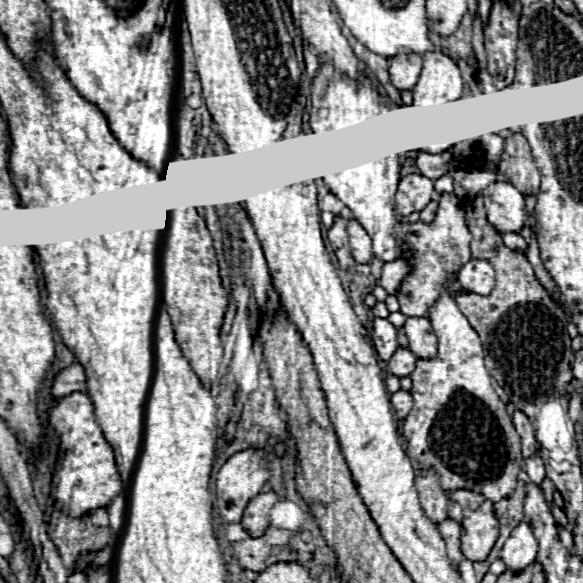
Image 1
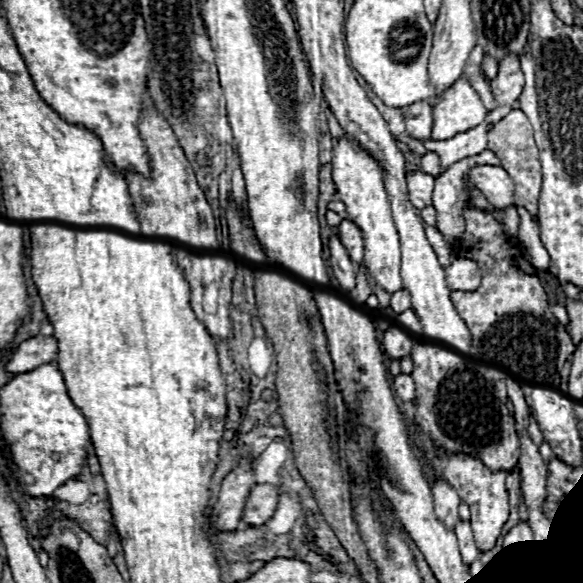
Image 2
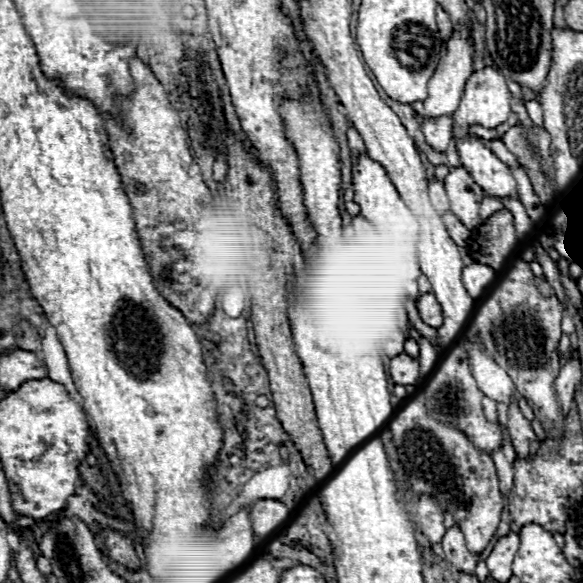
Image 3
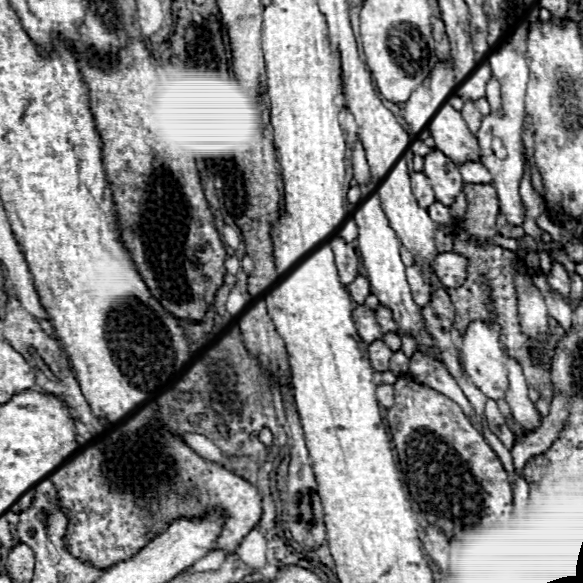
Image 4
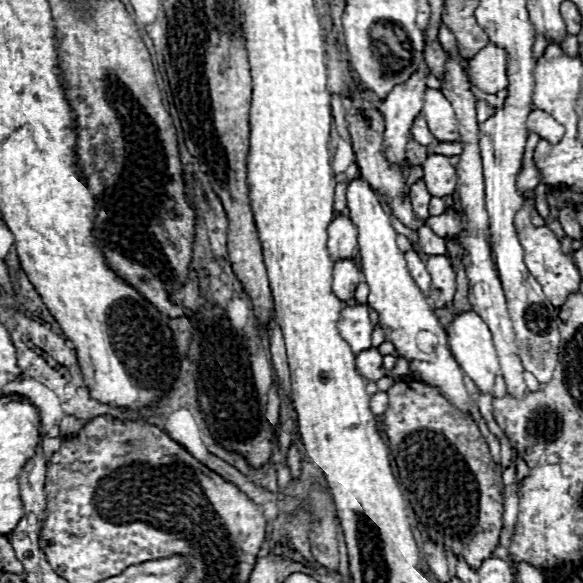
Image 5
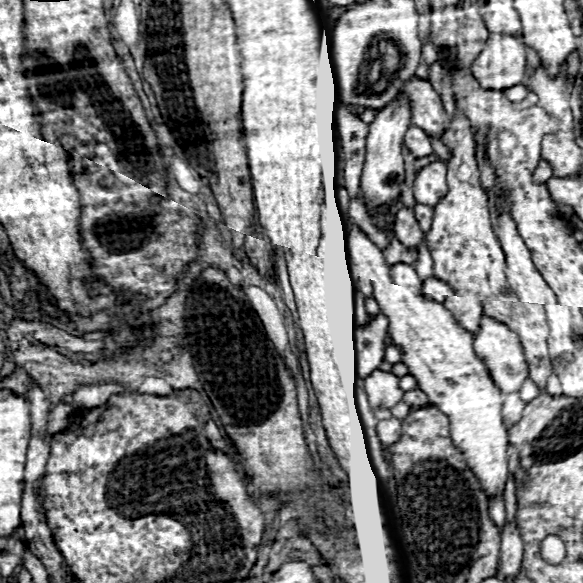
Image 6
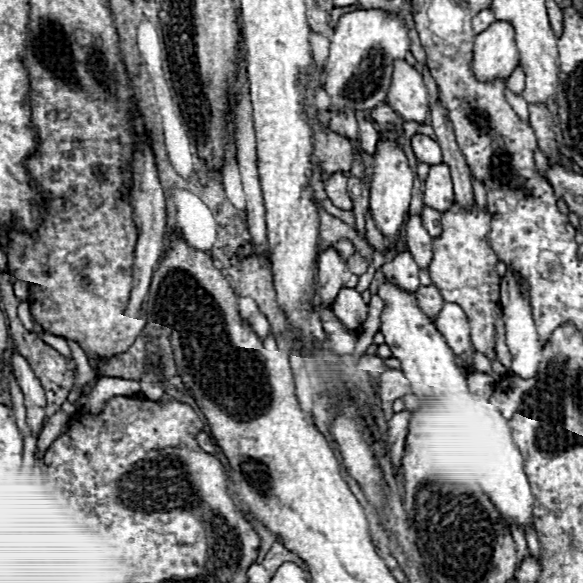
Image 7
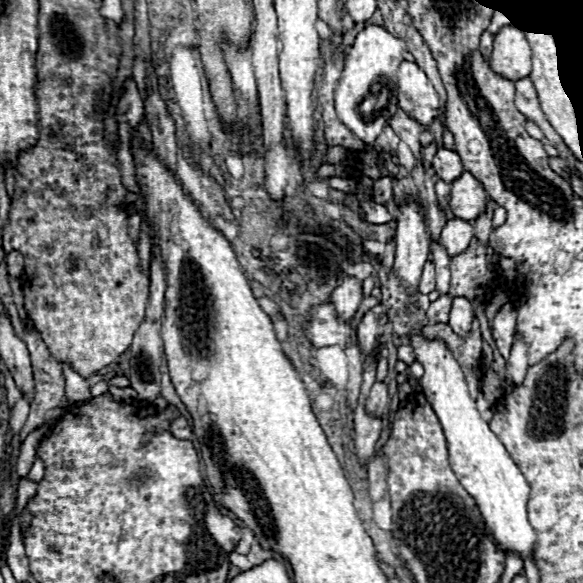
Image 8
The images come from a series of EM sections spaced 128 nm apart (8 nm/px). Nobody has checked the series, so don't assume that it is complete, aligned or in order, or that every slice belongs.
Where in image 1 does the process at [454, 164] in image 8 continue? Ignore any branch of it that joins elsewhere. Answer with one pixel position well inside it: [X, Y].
[405, 70]

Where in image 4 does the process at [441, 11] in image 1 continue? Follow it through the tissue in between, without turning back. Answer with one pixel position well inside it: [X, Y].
[426, 103]

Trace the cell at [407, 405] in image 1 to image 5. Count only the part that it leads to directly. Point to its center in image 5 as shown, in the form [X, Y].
[379, 403]

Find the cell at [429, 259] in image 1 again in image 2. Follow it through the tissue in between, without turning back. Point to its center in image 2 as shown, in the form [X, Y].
[449, 196]

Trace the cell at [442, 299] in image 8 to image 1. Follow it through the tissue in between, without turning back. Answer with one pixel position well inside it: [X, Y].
[478, 277]

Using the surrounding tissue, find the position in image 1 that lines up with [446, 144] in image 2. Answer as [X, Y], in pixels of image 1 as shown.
[444, 152]

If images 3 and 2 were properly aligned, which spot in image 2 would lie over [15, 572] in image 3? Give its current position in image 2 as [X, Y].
[5, 557]

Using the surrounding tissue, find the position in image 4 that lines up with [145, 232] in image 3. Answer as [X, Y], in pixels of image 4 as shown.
[149, 237]

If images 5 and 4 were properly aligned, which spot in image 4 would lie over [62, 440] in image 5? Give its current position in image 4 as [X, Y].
[70, 443]

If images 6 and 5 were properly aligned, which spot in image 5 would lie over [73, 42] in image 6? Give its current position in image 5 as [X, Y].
[95, 40]

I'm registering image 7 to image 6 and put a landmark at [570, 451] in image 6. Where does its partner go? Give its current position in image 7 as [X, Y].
[572, 447]

